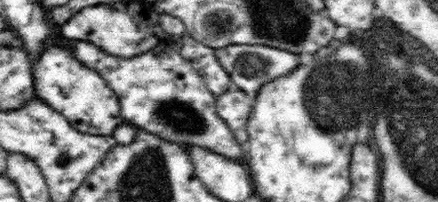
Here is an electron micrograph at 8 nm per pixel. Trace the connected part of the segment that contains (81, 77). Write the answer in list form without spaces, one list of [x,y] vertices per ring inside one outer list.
[[[63,48],[41,51],[32,66],[32,79],[35,98],[46,102],[55,112],[65,116],[81,133],[112,137],[115,128],[125,123],[118,96],[106,85],[105,80]]]

